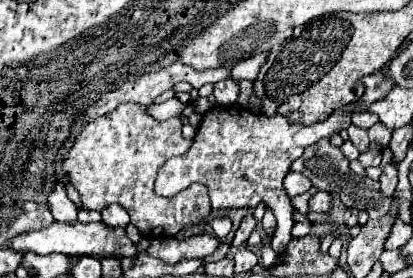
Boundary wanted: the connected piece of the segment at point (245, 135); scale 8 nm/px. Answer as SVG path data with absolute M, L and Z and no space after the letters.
M384 72L370 74L362 80L366 92L364 96L334 114L326 118L324 122L318 122L314 126L302 126L302 124L290 124L282 116L264 116L254 114L248 108L242 108L238 104L232 106L220 106L216 110L208 110L204 114L204 120L196 132L196 138L192 142L192 148L176 158L170 158L160 170L156 178L156 194L158 196L174 196L180 190L188 188L194 182L202 182L208 188L212 210L232 210L232 208L254 208L258 202L268 204L268 208L278 218L290 218L286 224L278 224L276 232L272 236L272 248L282 254L286 246L290 244L290 230L292 230L292 212L294 206L290 198L286 196L282 188L284 176L290 172L290 164L302 156L304 148L316 144L322 138L330 138L332 134L338 134L346 130L352 124L354 112L364 112L370 108L372 102L386 98L386 94L394 88L394 82Z

